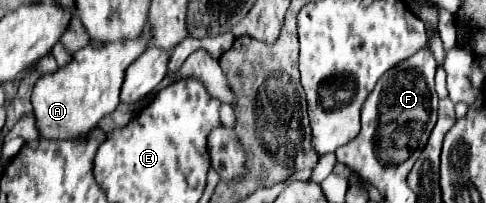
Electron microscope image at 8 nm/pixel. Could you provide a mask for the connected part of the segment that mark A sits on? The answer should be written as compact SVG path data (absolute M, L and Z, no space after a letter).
M150 30L138 40L122 42L92 42L74 52L68 66L42 76L32 92L32 106L36 118L36 130L40 140L70 140L80 132L92 130L104 116L112 114L120 104L118 94L126 68L144 52L150 42Z

